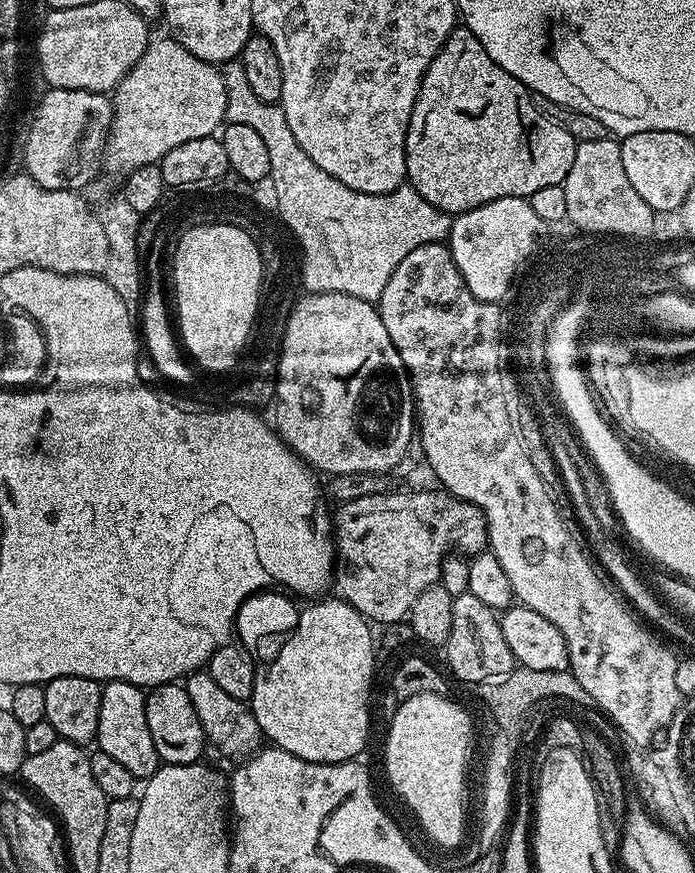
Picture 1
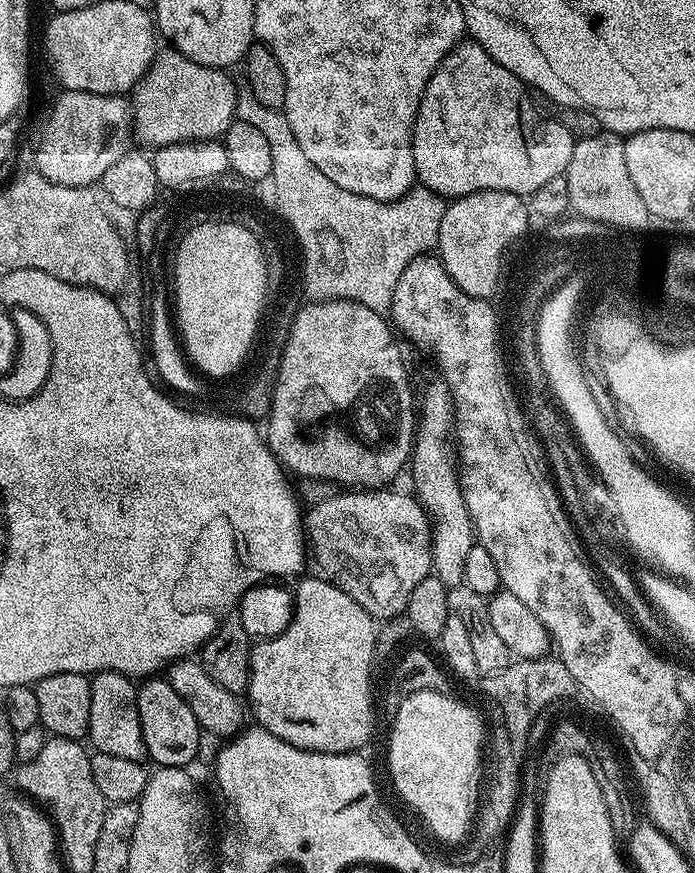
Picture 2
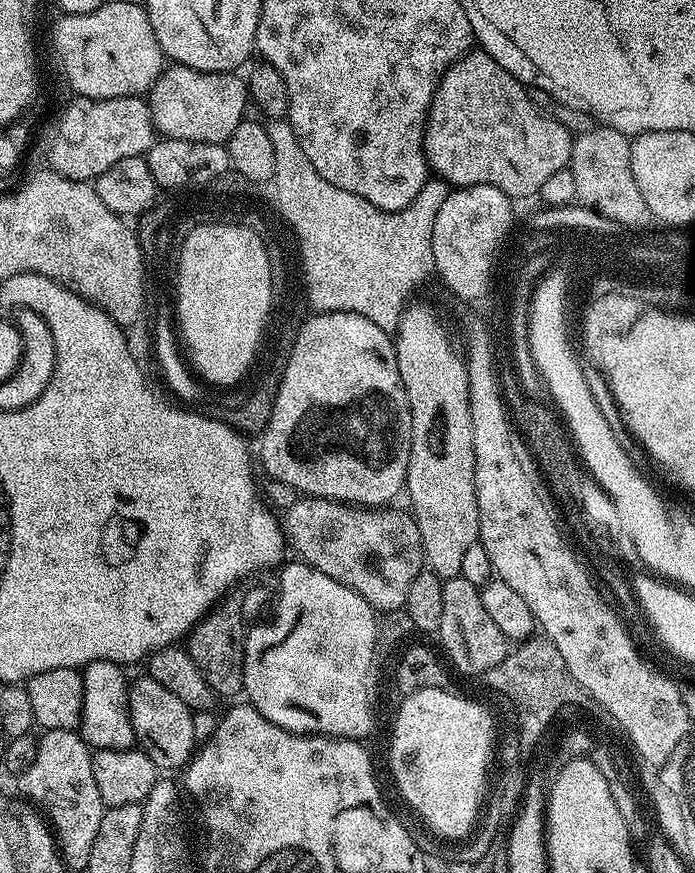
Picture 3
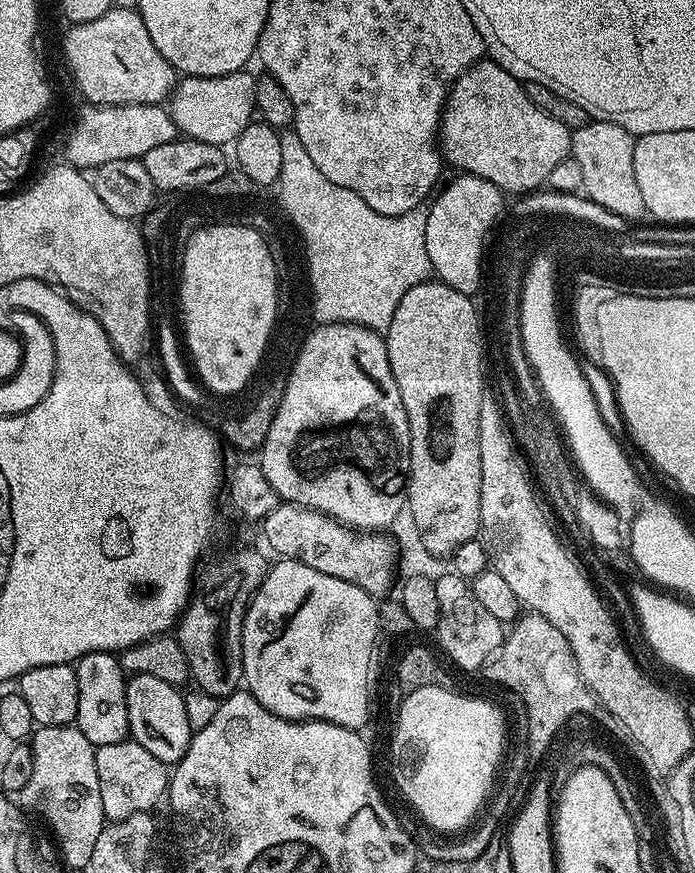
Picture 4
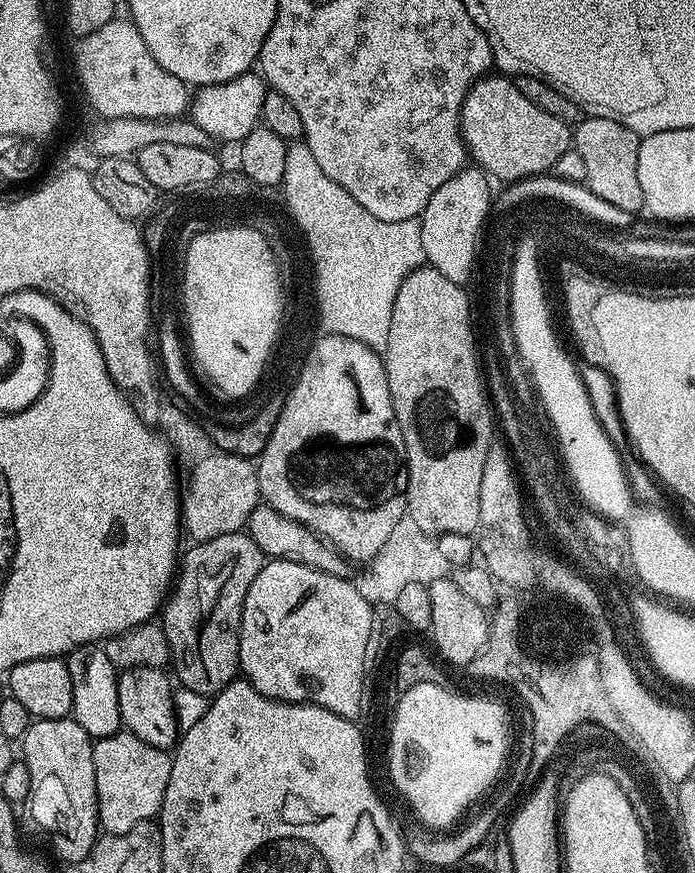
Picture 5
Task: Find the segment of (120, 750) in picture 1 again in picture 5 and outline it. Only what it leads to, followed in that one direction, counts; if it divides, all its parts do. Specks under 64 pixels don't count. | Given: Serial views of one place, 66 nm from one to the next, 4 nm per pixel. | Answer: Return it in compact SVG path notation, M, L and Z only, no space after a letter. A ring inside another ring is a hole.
M99 643L80 644L70 653L67 653L66 663L70 670L70 686L74 686L74 706L71 719L86 730L86 734L93 741L112 736L121 731L120 719L120 689L118 688L118 669L110 658L106 658L106 650Z

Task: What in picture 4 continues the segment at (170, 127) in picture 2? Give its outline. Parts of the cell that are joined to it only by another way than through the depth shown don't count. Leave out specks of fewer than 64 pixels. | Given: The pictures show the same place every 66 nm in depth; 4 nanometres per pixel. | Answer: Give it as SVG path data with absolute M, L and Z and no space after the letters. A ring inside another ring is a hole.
M248 70L231 72L225 76L184 76L173 88L170 111L177 129L187 139L231 145L246 126L253 123L256 112L257 77Z

